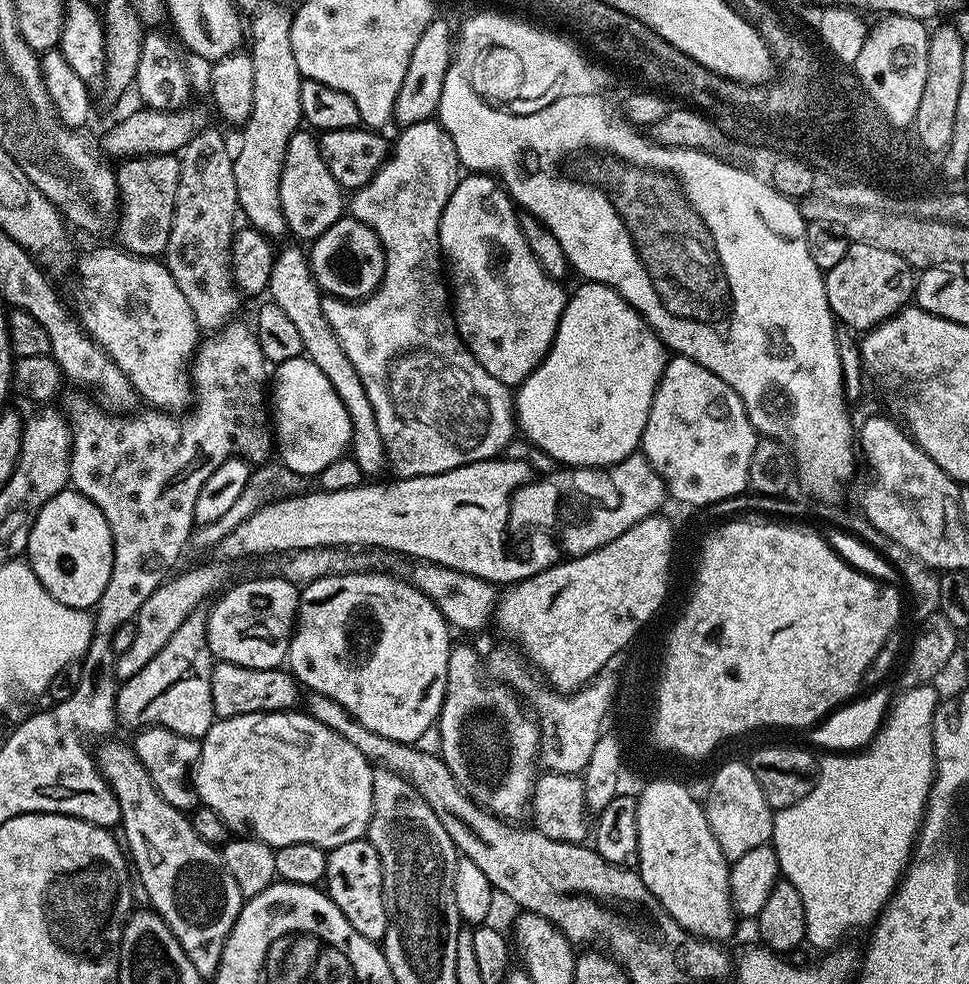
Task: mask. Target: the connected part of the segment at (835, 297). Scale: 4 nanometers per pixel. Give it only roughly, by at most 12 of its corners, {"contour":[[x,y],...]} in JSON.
{"contour":[[849,243],[824,285],[833,317],[863,334],[909,307],[914,269]]}

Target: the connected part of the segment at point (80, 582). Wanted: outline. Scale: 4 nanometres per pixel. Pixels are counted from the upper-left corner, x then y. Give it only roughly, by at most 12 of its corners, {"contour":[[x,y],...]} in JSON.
{"contour":[[59,492],[26,560],[58,602],[95,609],[112,569],[102,510]]}

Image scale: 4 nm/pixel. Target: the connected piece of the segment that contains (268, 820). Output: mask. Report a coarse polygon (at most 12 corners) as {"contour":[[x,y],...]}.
{"contour":[[300,710],[217,719],[194,787],[272,848],[365,839],[373,765]]}

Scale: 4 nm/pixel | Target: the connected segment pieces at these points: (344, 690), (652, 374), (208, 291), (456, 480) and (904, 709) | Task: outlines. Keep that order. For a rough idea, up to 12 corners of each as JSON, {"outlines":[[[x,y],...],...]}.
{"outlines":[[[384,570],[300,588],[286,664],[366,730],[440,718],[448,620]],[[605,284],[567,297],[514,392],[560,466],[640,448],[670,356]],[[181,149],[164,263],[201,331],[231,323],[233,153]],[[526,462],[261,503],[224,562],[383,550],[511,586],[561,559],[507,556]],[[932,684],[772,818],[806,940],[871,929],[936,777]]]}

